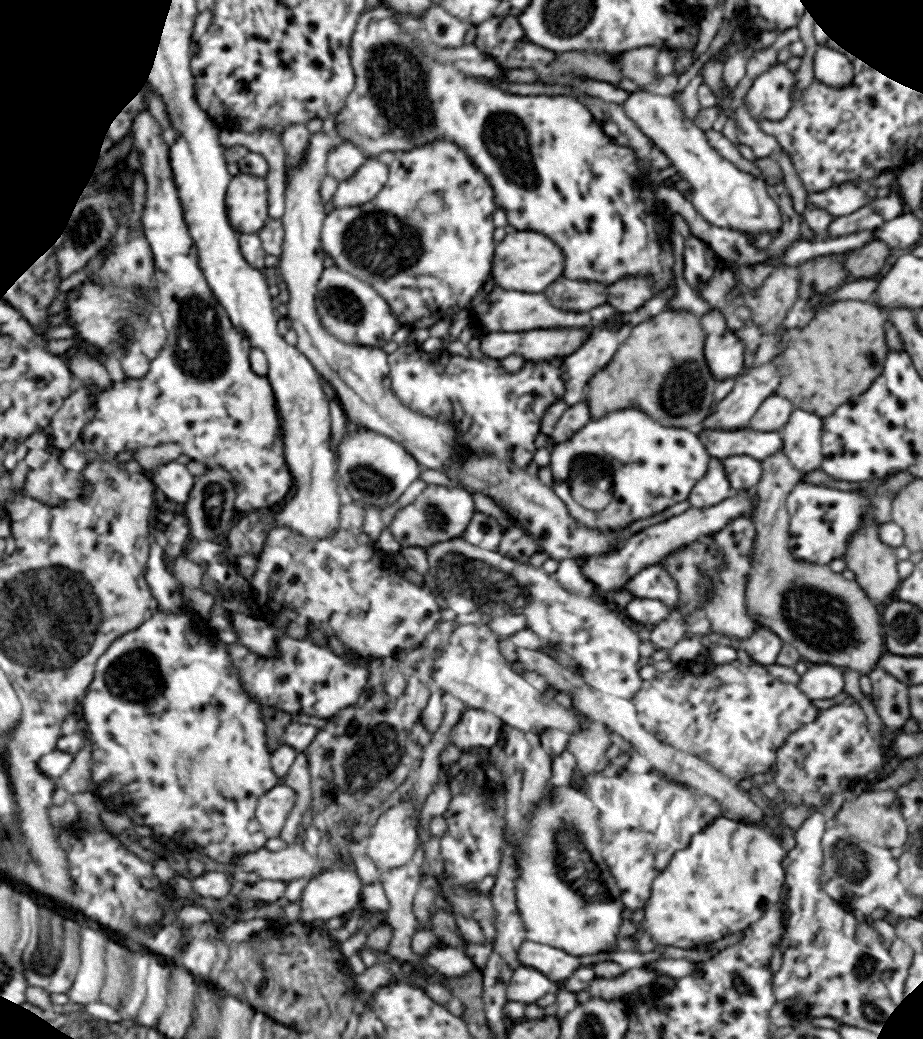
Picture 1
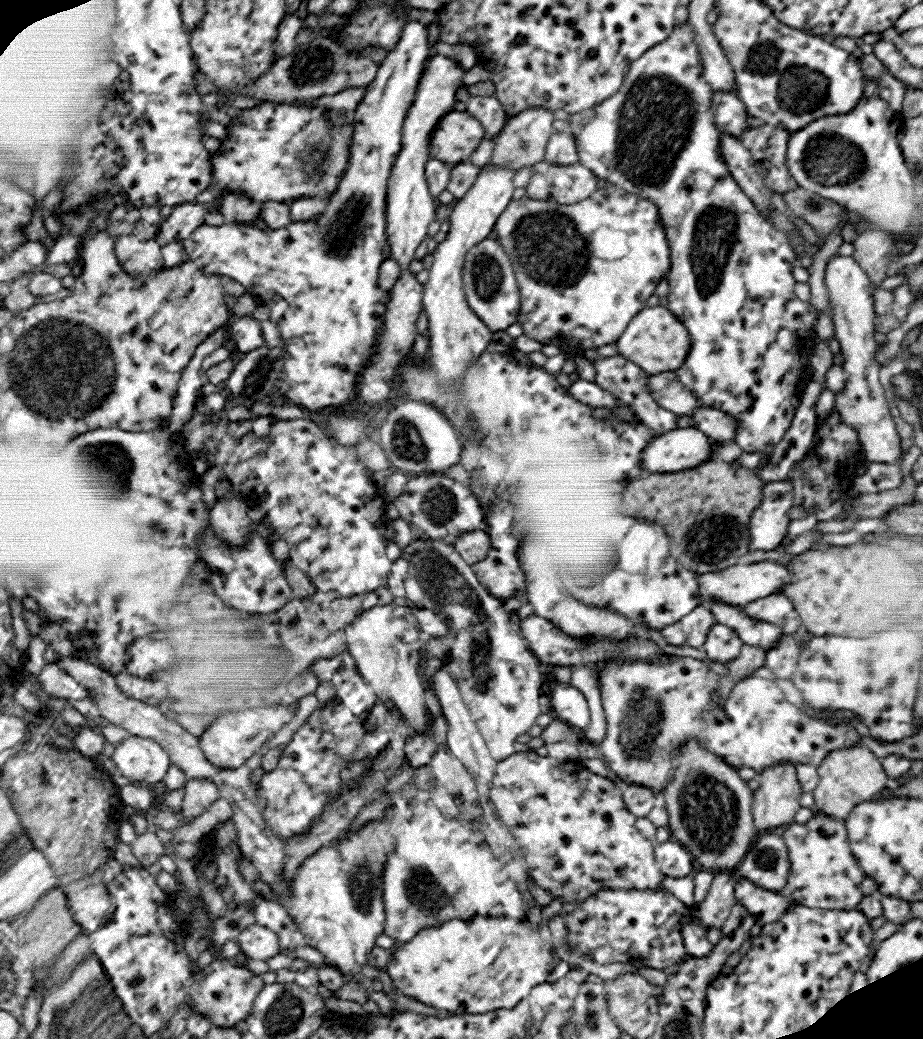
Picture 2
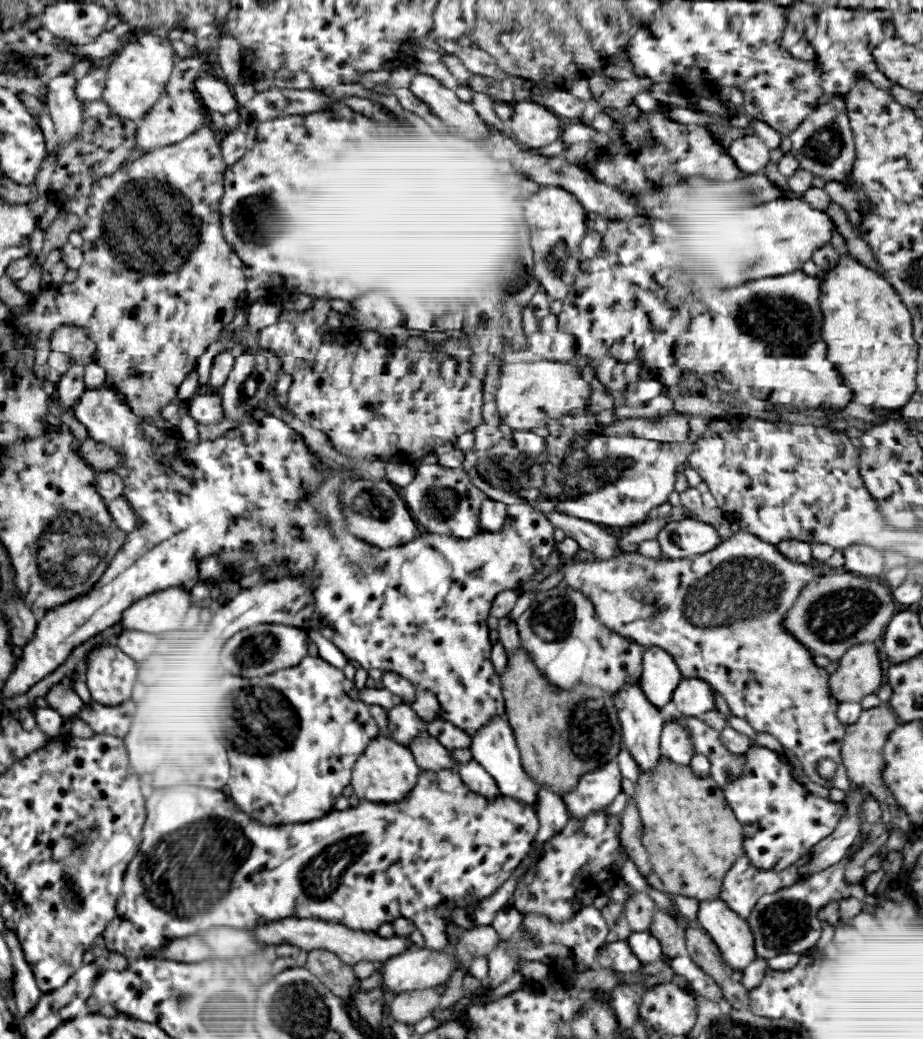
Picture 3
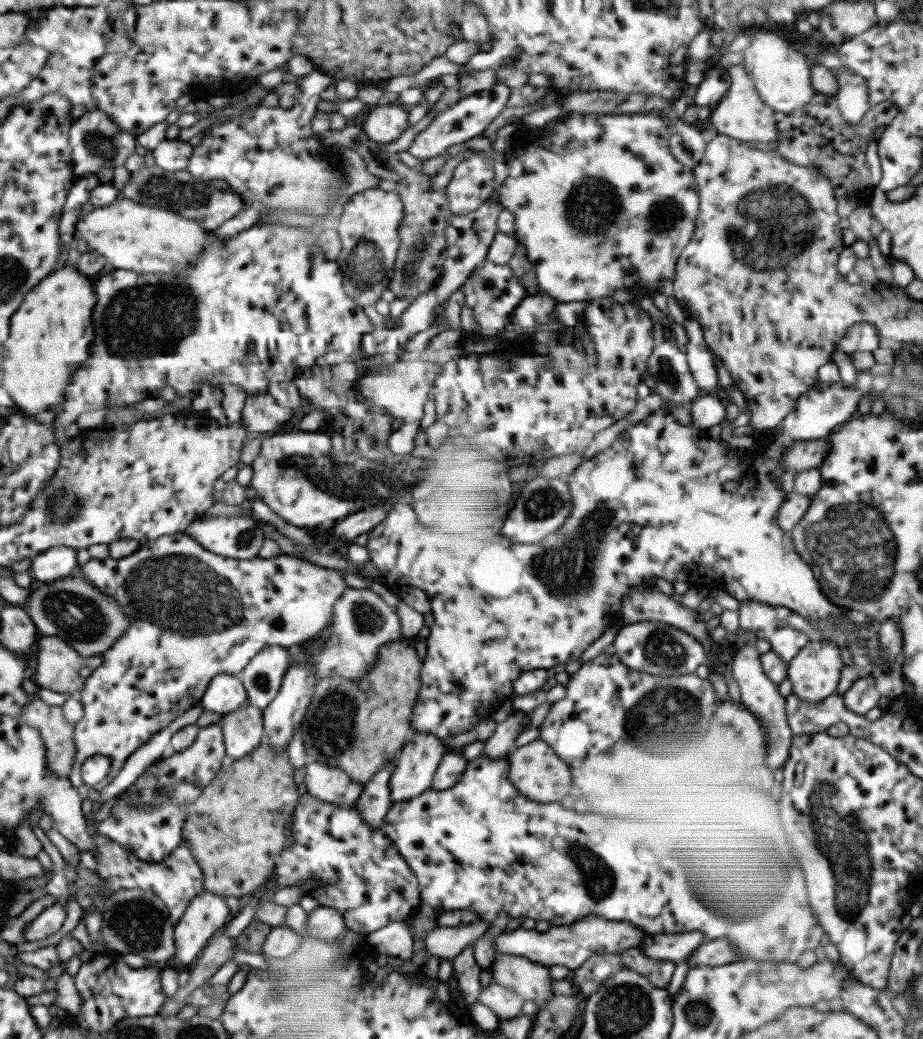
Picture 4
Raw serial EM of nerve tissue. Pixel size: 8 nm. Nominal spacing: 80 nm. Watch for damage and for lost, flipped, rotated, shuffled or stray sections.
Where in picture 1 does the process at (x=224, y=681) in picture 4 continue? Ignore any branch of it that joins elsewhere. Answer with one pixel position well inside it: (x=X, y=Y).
(x=742, y=471)

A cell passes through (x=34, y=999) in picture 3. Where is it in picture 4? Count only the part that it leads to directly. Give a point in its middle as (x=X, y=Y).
(x=903, y=966)

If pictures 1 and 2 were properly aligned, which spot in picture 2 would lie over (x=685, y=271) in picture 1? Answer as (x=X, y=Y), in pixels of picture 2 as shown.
(x=786, y=438)

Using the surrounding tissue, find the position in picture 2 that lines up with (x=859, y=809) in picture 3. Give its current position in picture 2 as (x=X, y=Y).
(x=897, y=749)

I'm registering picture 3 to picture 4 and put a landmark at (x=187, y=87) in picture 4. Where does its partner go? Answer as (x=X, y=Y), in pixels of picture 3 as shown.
(x=735, y=87)

